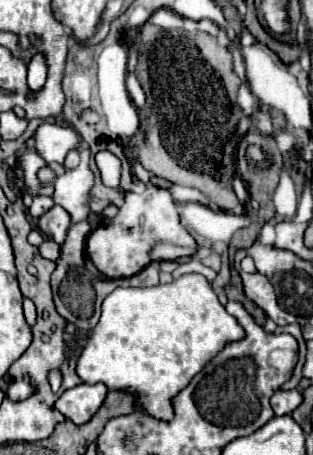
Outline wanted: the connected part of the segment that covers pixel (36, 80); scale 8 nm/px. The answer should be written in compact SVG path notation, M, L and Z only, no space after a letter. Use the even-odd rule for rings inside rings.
M33 56L31 64L29 64L29 74L27 74L27 82L31 90L39 90L45 84L45 76L47 76L47 66L43 62L41 56Z

